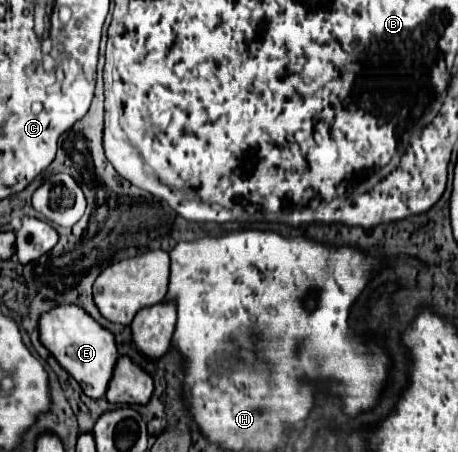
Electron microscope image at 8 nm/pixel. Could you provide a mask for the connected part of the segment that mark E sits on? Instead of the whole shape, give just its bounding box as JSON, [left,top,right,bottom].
[39,304,119,400]

